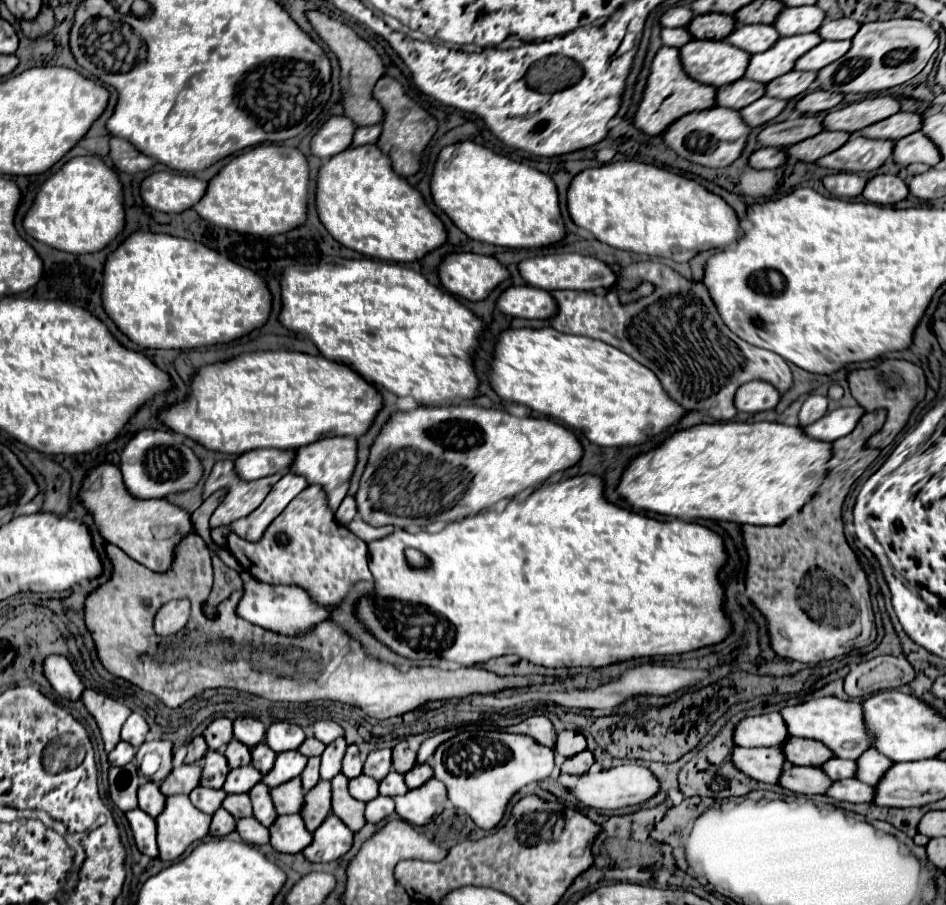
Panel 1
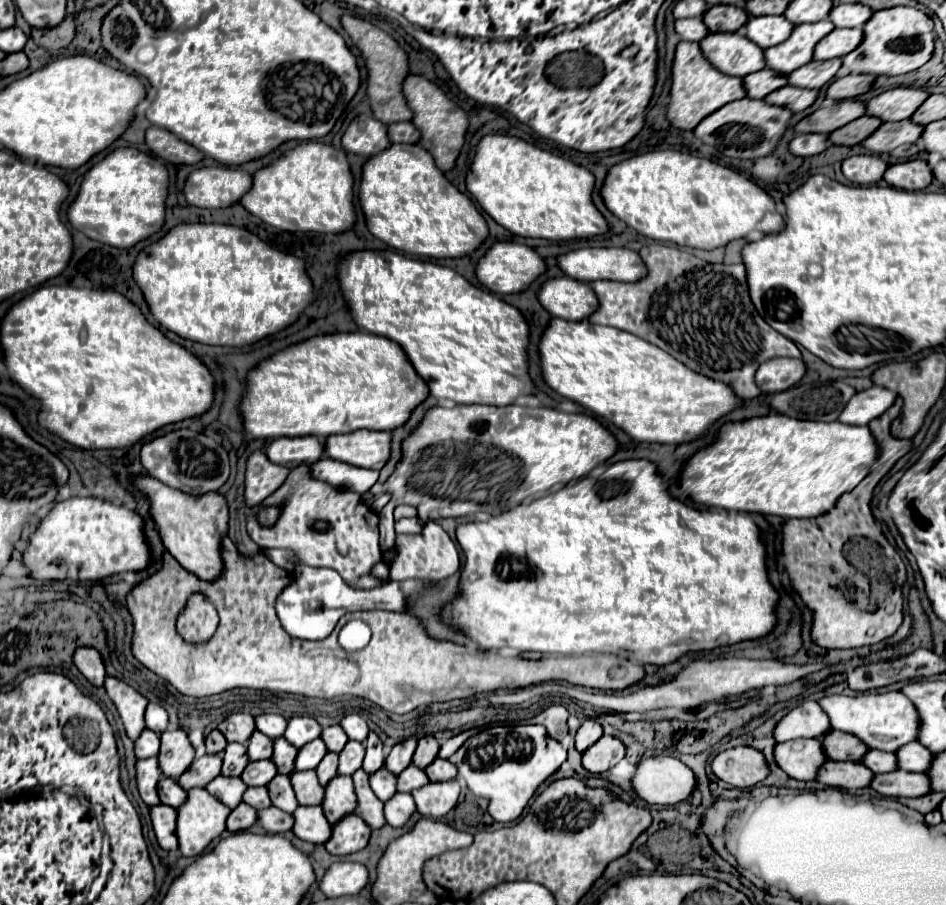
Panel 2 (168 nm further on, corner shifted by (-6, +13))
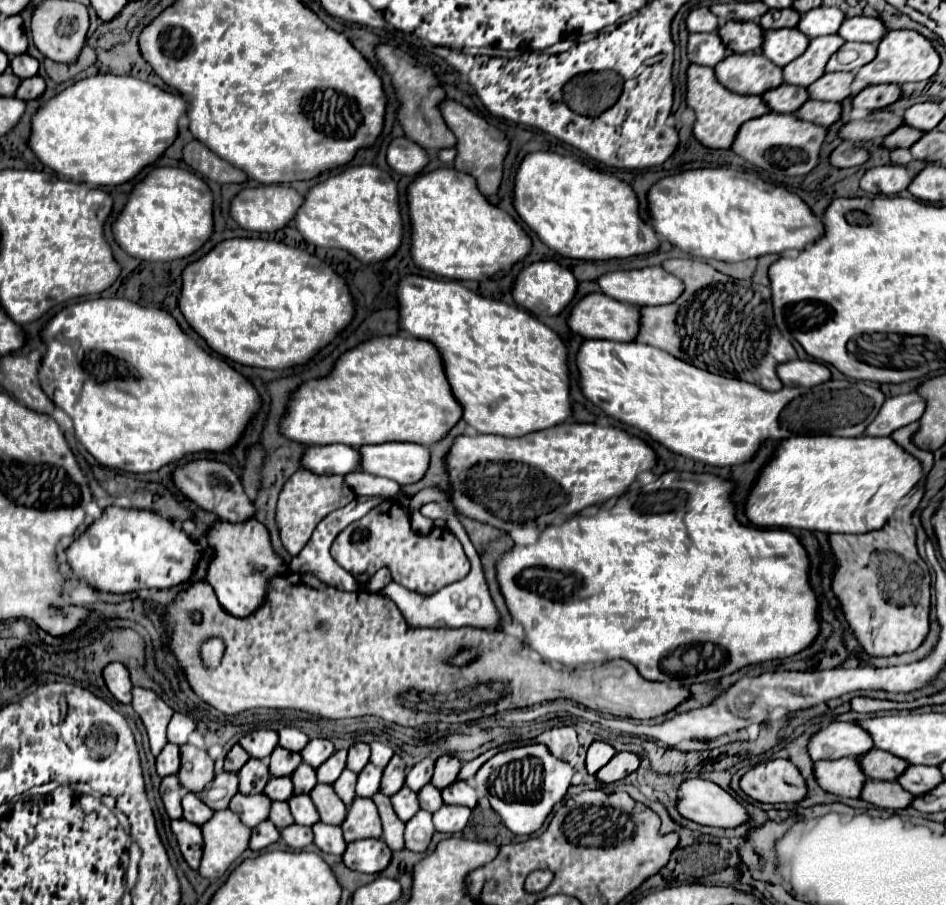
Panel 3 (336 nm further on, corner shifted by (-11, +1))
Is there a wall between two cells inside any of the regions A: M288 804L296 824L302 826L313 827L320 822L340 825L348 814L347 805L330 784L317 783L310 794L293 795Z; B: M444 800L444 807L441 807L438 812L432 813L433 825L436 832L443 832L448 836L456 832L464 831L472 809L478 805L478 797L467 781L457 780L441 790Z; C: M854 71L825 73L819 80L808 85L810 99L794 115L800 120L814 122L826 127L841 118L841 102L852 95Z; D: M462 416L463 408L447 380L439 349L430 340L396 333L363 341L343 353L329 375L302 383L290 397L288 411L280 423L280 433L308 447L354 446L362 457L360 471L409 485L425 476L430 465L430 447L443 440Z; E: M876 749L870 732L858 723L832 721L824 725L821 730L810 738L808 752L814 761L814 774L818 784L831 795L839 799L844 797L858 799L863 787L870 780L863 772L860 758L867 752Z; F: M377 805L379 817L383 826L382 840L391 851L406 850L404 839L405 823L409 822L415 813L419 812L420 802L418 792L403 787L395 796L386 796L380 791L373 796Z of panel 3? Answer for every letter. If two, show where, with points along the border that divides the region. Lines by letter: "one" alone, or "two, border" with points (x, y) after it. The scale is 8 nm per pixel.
A: two, border (310, 794), (318, 811), (320, 821)
B: two, border (444, 804), (464, 805), (471, 809)
C: two, border (810, 99), (825, 100), (840, 102)
D: two, border (429, 447), (410, 441), (385, 441), (382, 443), (365, 444), (358, 448)
E: two, border (859, 759), (848, 755), (838, 759), (818, 759), (814, 761)
F: two, border (391, 797), (392, 808), (404, 823)

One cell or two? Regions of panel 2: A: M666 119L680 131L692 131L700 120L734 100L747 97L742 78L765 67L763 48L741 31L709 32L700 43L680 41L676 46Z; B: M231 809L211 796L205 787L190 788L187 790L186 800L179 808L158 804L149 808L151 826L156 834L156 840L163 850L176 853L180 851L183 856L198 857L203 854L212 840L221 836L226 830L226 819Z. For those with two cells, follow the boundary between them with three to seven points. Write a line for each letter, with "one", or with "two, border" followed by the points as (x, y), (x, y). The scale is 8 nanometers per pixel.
A: two, border (699, 43), (701, 54), (714, 67), (723, 73), (736, 75), (741, 78)
B: two, border (175, 808), (174, 834), (177, 840), (177, 850)

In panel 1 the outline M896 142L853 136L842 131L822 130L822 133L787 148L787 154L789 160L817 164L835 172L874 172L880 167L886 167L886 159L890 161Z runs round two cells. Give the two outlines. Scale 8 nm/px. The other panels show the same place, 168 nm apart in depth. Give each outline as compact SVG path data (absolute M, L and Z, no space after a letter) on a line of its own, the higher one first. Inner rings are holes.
M822 130L822 133L787 148L788 158L792 161L815 164L821 157L841 149L850 137L851 134L847 132Z
M851 135L841 149L821 157L815 164L835 172L874 172L886 167L886 159L890 161L896 142Z

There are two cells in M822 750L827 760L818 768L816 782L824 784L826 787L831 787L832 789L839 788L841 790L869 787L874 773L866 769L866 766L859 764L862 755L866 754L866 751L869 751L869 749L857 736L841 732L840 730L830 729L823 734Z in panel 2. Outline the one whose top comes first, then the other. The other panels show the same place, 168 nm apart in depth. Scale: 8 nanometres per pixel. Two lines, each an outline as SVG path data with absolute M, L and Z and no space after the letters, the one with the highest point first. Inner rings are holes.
M830 729L822 737L822 750L826 759L859 762L869 751L857 736Z
M827 759L816 774L816 782L839 789L863 789L869 787L874 773L859 762Z

